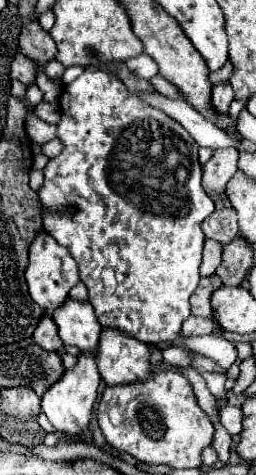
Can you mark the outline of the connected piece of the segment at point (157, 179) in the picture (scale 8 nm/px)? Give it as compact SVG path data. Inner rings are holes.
M83 71L81 77L77 77L73 83L63 87L63 95L59 99L59 113L61 113L61 121L57 123L57 139L63 143L63 151L61 155L57 155L55 159L51 159L43 173L45 173L45 183L39 191L41 197L41 205L45 207L45 217L43 217L43 225L45 231L55 237L63 247L67 247L73 255L73 259L79 263L79 275L81 281L87 285L89 289L89 301L95 307L95 314L103 329L117 329L125 335L131 335L147 345L157 345L161 341L173 341L177 345L189 347L205 357L209 357L211 361L215 361L221 369L229 371L229 367L235 363L237 359L237 349L231 341L223 339L223 337L195 337L195 339L187 339L183 341L179 337L181 331L181 323L191 315L189 313L189 297L191 293L197 289L199 285L199 265L201 265L201 255L203 255L203 231L201 231L201 221L211 215L215 211L215 203L205 195L203 187L201 187L201 165L197 159L197 151L199 145L193 141L193 137L173 119L169 119L165 113L145 105L137 95L133 95L117 75L107 73L107 71ZM143 121L149 121L149 129L143 129ZM63 207L77 207L77 213L71 217L61 215Z

